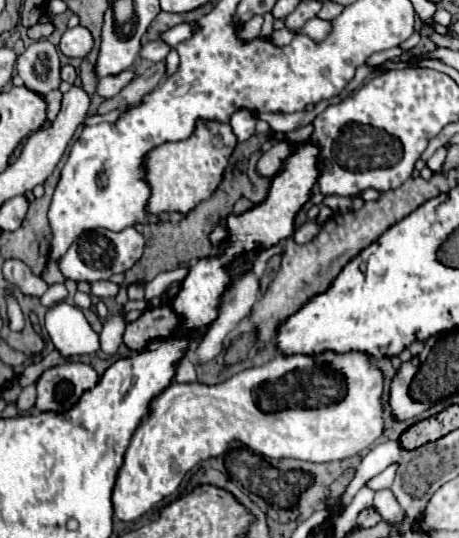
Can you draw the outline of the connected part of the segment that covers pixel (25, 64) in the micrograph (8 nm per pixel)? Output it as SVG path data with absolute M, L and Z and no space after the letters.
M40 39L32 43L18 59L16 59L18 75L22 77L24 85L30 91L36 91L40 95L58 89L60 85L60 61L56 47Z

